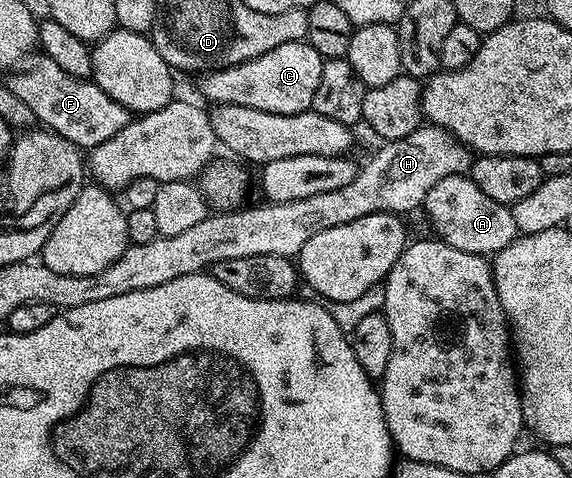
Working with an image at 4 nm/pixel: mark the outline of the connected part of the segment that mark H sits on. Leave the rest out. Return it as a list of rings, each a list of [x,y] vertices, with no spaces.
[[[421,126],[412,134],[406,134],[401,140],[389,140],[379,145],[381,148],[369,158],[365,164],[359,165],[354,182],[341,186],[339,190],[326,190],[326,194],[310,194],[310,198],[298,198],[294,202],[259,202],[253,208],[241,207],[230,212],[217,211],[202,222],[197,222],[190,230],[173,236],[157,236],[154,242],[142,242],[142,264],[152,268],[148,278],[138,282],[138,290],[146,290],[150,286],[162,286],[162,282],[170,282],[174,278],[182,278],[186,274],[203,272],[211,269],[213,264],[226,262],[226,258],[254,258],[258,254],[274,254],[289,258],[299,257],[302,246],[314,238],[314,234],[322,234],[322,230],[330,230],[334,226],[346,226],[346,222],[354,222],[354,218],[366,218],[366,214],[379,212],[395,212],[405,214],[419,209],[431,187],[447,175],[467,173],[472,167],[473,153],[465,148],[459,140],[455,140],[444,128]]]

